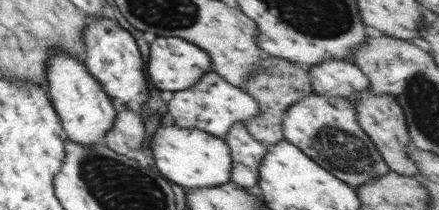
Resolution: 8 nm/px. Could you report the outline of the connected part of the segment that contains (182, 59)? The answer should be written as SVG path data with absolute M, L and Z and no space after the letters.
M178 37L156 38L149 46L150 55L145 62L148 68L144 69L150 82L160 91L178 92L190 88L200 80L200 76L204 76L204 72L211 70L209 54L186 40L180 40Z

